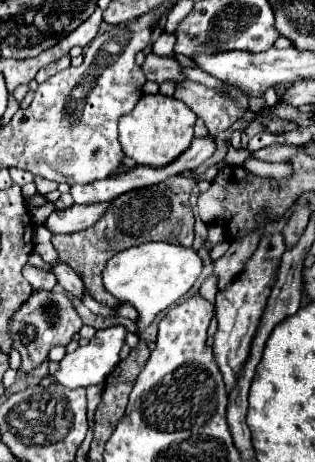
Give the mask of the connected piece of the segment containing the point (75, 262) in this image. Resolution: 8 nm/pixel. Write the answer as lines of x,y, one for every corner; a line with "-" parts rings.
174,176
164,180
162,184
120,194
110,202
108,210
94,226
74,234
52,236
52,244
60,254
60,260
66,262
82,278
86,290
96,302
104,306
116,306
120,300
114,300
114,296
108,294
102,284
102,270
106,262
120,250
126,250
130,246
144,244
144,242
170,242
170,244
182,244
190,248
194,242
194,218
192,218
188,198
194,184
196,184
194,178
186,178
186,190
188,190
186,192
184,176

